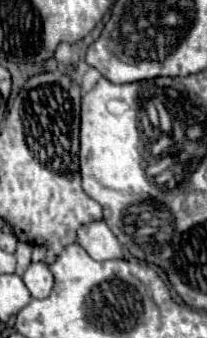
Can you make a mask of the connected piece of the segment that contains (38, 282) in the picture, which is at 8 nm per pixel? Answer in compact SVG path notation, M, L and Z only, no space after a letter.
M41 261L41 263L31 263L29 265L29 269L23 275L23 281L25 281L31 297L43 299L43 297L47 297L51 293L55 279L53 279L47 263Z

